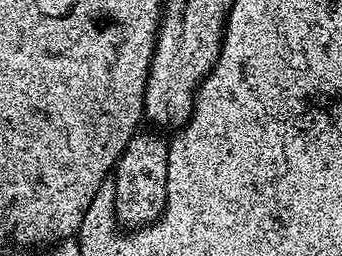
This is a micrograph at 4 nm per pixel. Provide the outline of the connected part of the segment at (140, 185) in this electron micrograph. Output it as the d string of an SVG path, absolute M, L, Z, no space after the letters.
M136 133L125 145L113 172L113 186L115 189L115 217L124 228L134 229L154 223L163 214L167 204L167 144L168 140L158 139L155 135Z

